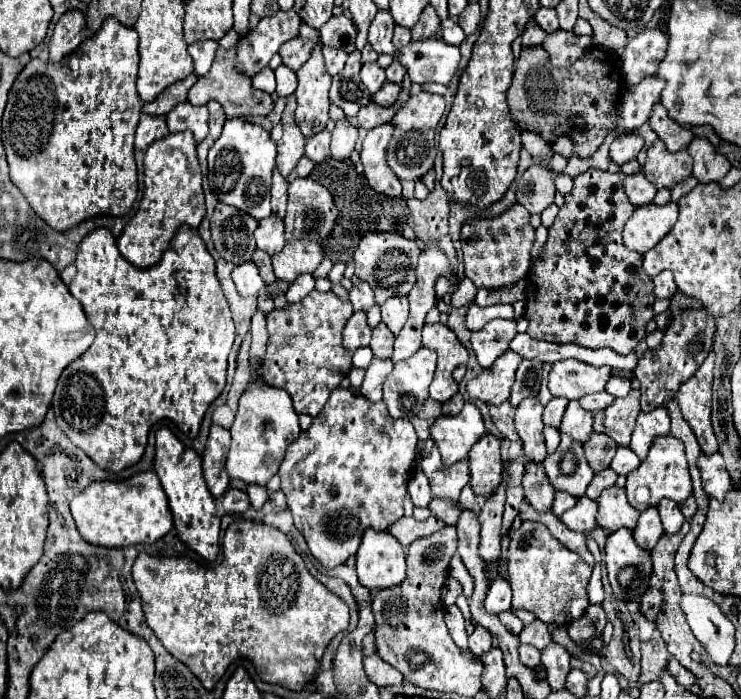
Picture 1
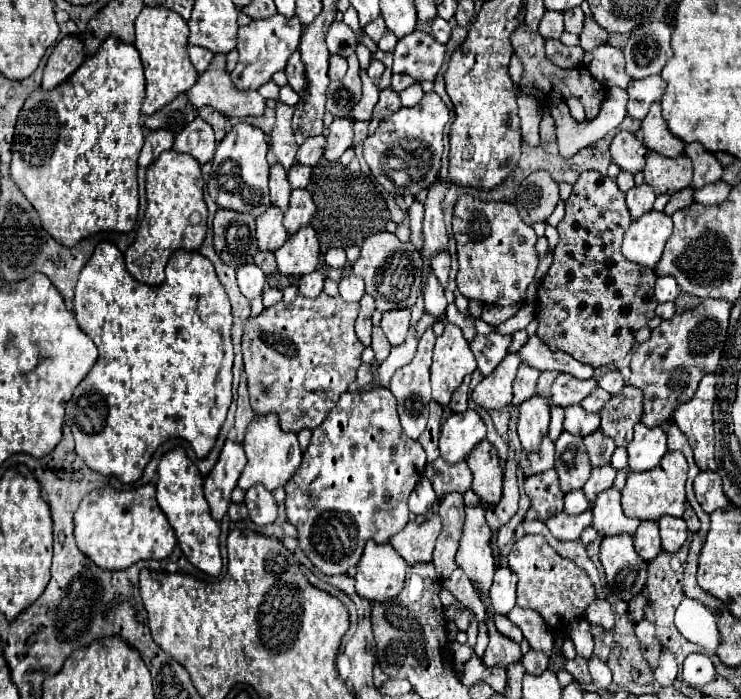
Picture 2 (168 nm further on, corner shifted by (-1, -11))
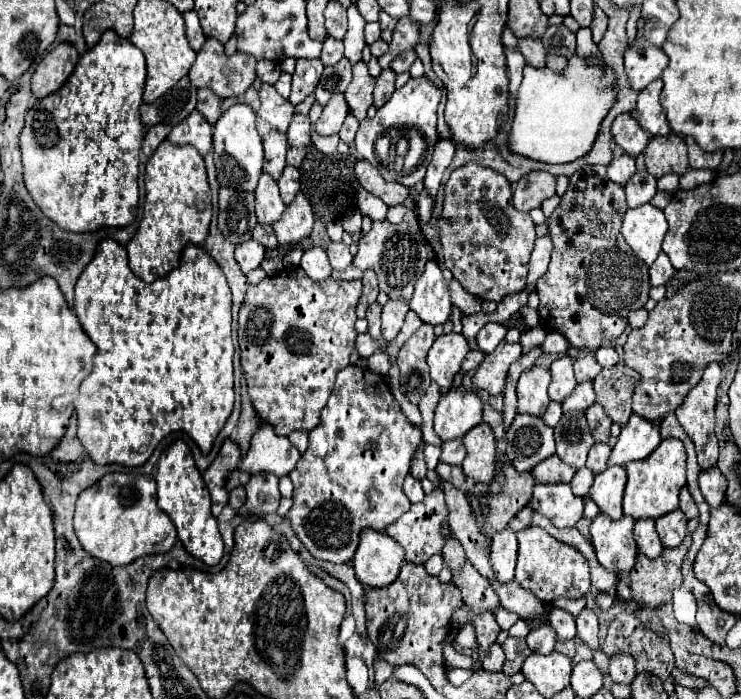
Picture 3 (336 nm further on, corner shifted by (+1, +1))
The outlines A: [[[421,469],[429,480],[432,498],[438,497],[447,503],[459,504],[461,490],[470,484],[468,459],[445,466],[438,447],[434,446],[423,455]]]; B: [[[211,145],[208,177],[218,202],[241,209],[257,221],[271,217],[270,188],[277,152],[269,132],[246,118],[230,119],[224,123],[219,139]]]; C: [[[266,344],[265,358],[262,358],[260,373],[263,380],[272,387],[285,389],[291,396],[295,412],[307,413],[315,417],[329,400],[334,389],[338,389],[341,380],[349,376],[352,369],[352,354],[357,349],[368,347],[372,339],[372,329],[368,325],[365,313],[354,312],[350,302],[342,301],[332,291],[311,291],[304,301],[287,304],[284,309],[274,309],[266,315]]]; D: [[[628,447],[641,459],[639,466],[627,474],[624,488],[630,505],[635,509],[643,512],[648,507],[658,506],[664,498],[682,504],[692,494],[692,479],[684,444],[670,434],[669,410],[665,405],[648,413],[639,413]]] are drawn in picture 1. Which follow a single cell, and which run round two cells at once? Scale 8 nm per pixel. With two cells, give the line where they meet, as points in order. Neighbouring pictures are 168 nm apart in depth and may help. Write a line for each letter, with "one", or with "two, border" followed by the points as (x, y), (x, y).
A: one
B: one
C: two, border (353, 311), (344, 324), (341, 333), (341, 344), (351, 354)
D: two, border (670, 434), (659, 435), (650, 444), (642, 460)

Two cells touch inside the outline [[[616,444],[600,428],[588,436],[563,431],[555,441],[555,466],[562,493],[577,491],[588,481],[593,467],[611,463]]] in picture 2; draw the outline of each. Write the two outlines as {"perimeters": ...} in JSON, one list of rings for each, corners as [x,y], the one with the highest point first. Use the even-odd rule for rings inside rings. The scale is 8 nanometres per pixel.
{"perimeters":[[[[600,428],[592,434],[584,437],[588,457],[593,467],[602,467],[604,464],[611,463],[612,454],[616,448],[614,440],[605,436]]],[[[563,431],[555,441],[554,466],[562,493],[582,489],[592,468],[584,437]]]]}

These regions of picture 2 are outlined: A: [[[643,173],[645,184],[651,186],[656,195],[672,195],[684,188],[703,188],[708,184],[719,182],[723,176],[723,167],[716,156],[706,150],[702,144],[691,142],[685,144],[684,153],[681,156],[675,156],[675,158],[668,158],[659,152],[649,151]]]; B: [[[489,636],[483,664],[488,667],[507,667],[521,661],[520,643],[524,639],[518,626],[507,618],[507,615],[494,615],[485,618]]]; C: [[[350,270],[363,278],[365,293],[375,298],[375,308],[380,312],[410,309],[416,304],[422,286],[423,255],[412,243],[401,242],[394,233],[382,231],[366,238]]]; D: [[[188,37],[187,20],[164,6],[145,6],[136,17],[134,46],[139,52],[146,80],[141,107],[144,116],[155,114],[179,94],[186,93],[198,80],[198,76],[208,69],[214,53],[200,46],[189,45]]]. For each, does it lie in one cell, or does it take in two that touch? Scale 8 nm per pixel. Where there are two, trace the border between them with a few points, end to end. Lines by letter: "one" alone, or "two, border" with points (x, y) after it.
A: two, border (683, 153), (689, 158), (692, 165), (692, 186)
B: two, border (492, 617), (494, 627), (507, 638), (519, 644)
C: one
D: two, border (188, 44), (186, 46), (188, 56), (198, 75)

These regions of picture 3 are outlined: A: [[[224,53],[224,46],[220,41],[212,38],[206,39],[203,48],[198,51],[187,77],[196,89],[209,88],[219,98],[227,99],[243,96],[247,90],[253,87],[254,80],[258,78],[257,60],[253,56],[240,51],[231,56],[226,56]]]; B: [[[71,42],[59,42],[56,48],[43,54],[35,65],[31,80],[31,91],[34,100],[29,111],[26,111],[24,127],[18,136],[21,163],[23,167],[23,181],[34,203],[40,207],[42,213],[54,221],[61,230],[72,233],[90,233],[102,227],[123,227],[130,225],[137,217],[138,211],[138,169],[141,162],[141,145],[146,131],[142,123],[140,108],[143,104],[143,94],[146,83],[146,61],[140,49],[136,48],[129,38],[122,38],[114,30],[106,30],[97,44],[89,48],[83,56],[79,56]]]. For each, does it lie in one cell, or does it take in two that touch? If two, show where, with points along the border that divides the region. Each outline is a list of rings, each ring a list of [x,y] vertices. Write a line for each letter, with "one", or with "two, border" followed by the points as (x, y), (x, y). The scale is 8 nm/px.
A: one
B: two, border (80, 56), (73, 70), (59, 88), (44, 97), (34, 98)

